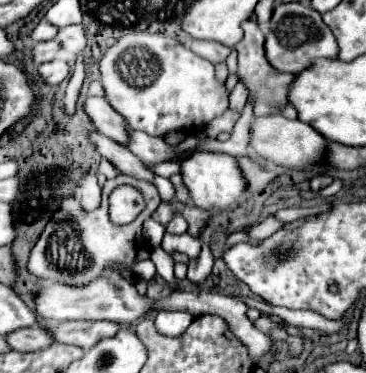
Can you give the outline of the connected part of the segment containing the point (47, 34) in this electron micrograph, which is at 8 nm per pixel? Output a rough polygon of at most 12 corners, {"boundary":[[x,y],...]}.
{"boundary":[[41,21],[29,37],[33,41],[55,39],[57,27]]}

